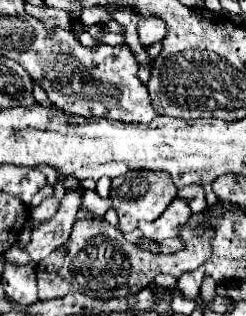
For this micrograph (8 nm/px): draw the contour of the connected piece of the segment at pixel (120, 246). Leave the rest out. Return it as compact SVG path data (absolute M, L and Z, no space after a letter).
M205 212L193 214L189 222L181 228L181 240L187 244L185 250L177 254L151 254L135 244L127 242L123 234L117 238L99 236L101 232L121 232L111 226L105 218L91 218L91 220L77 220L71 238L63 244L51 258L37 264L37 286L39 286L39 300L53 300L61 298L69 292L83 292L89 296L99 298L123 298L129 294L137 294L139 290L147 288L157 274L171 274L179 278L187 270L195 270L211 256L211 240L213 230L207 226Z

